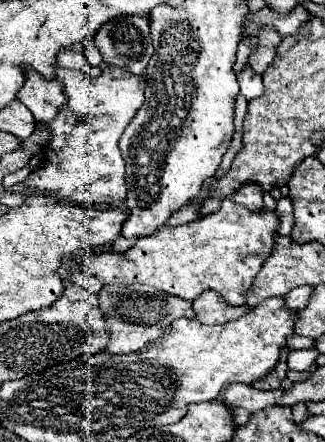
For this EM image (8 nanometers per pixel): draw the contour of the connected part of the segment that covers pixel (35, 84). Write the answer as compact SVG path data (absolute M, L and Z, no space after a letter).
M24 69L26 83L18 91L18 99L32 111L34 119L40 123L52 121L58 115L58 109L64 105L64 87L58 79L44 79L34 69Z

